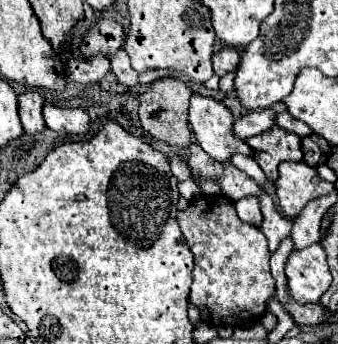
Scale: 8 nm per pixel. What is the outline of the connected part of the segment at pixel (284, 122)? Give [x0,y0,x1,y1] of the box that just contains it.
[277,111,313,139]

